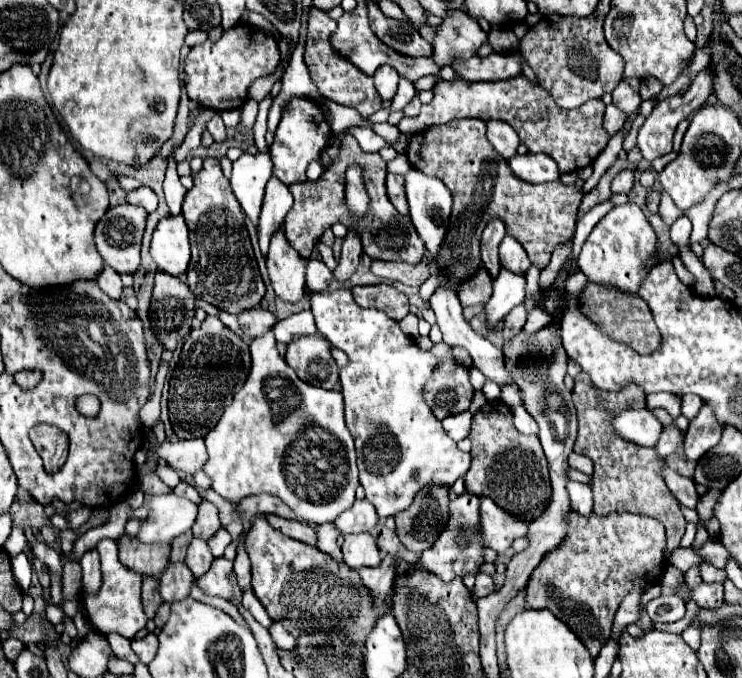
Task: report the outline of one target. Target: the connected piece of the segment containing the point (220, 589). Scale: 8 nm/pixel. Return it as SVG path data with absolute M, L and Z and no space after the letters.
M220 557L212 563L210 571L206 575L202 575L196 583L206 595L218 595L218 597L224 597L230 601L232 599L232 585L228 579L230 571L232 571L232 561Z

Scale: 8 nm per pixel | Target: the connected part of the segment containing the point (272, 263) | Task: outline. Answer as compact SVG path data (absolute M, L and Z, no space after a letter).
M278 229L270 239L270 251L266 259L270 281L278 297L290 303L302 299L306 291L306 283L304 283L306 265L308 259L302 259L288 243L284 229Z

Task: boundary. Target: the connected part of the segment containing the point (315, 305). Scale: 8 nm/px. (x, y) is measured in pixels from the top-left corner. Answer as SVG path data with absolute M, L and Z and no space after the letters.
M348 287L332 293L312 293L312 313L316 317L318 331L332 343L332 347L342 349L350 359L348 373L340 373L340 385L346 403L346 423L356 443L360 485L366 491L366 499L376 507L376 513L386 519L408 509L424 487L452 487L454 481L468 471L470 453L460 451L446 435L442 423L436 419L422 395L426 381L430 379L432 371L442 365L442 359L434 357L430 351L422 351L414 339L402 333L398 321L390 319L382 311L358 307Z

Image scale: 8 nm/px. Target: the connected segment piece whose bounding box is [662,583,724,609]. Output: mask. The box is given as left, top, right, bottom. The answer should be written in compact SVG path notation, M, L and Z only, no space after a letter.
M702 583L700 587L696 587L696 589L688 589L686 585L682 585L680 589L672 589L672 587L664 587L664 591L662 591L664 595L666 593L678 593L678 595L682 595L684 599L686 599L686 595L690 595L700 607L704 607L704 609L710 609L710 607L720 607L722 603L724 603L724 599L722 599L722 595L724 595L724 589L722 589L722 585L720 583Z

